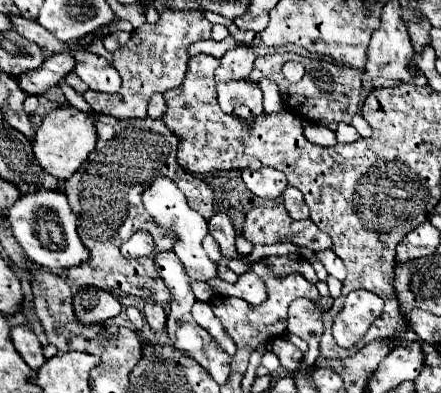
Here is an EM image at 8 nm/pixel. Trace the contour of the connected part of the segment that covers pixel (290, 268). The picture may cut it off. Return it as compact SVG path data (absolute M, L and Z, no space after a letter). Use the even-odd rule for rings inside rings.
M279 255L279 257L265 257L265 263L269 269L273 269L275 277L287 277L289 273L303 275L309 283L317 281L317 273L311 267L309 261L297 257L297 255Z

